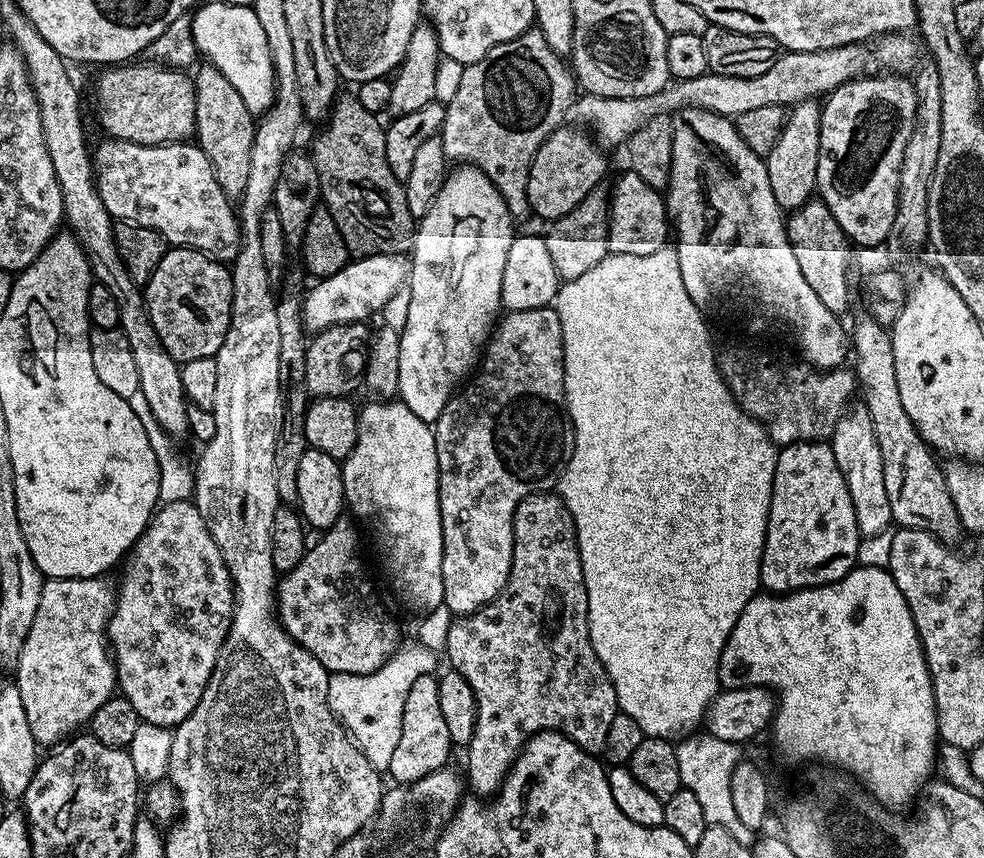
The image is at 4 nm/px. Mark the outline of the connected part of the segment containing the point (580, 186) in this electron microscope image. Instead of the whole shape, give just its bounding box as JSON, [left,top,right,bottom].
[528,126,608,222]

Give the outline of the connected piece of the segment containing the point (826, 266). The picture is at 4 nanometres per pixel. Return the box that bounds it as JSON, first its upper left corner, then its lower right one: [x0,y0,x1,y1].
[787,198,850,314]

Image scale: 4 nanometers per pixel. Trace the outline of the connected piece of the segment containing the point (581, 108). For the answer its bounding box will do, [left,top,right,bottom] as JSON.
[574,32,922,145]

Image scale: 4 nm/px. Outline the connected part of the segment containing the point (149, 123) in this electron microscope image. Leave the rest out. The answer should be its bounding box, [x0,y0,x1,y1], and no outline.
[96,62,196,144]

